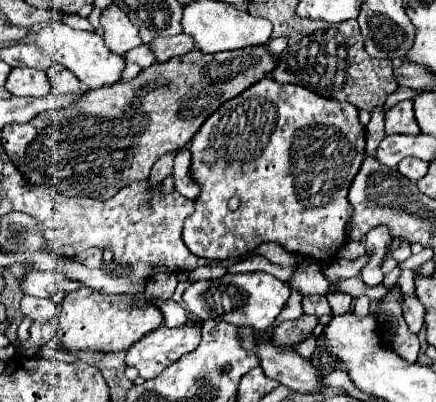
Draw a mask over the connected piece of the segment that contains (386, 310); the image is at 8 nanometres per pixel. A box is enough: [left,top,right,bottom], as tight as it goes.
[374,286,420,362]

